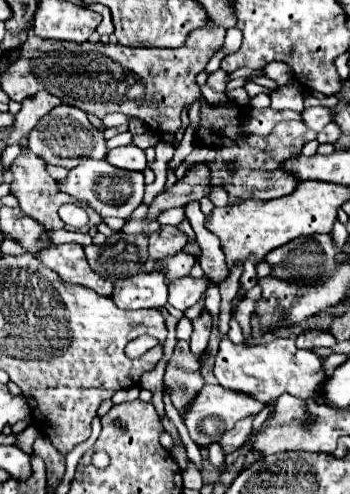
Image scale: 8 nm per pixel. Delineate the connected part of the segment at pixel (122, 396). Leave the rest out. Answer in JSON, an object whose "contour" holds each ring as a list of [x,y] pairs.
{"contour":[[[139,385],[130,387],[128,389],[121,389],[117,391],[112,398],[116,398],[116,404],[123,402],[130,402],[139,398],[140,387]]]}

